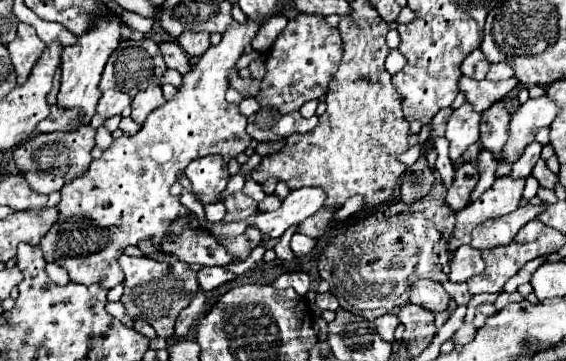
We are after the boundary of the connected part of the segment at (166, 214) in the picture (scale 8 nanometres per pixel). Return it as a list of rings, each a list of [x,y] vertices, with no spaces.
[[[251,19],[245,25],[231,23],[221,43],[209,47],[199,63],[183,77],[177,95],[149,113],[139,133],[115,139],[99,159],[91,161],[89,171],[63,185],[61,203],[57,205],[59,219],[39,243],[47,263],[61,265],[73,283],[97,283],[111,289],[123,283],[117,259],[127,245],[151,241],[161,251],[159,241],[167,237],[171,221],[183,213],[191,217],[191,225],[199,225],[197,215],[183,207],[181,197],[171,195],[169,187],[193,159],[217,153],[227,163],[249,147],[251,137],[245,131],[247,117],[237,105],[225,101],[225,91],[229,89],[229,75],[237,71],[237,61],[257,31],[259,23]]]

